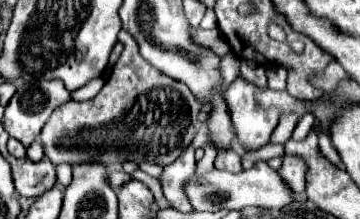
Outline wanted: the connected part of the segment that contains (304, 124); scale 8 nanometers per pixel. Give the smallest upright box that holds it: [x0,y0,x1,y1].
[293,112,315,140]

